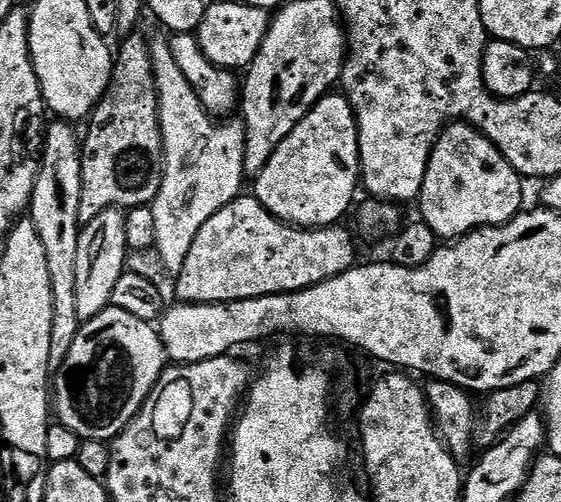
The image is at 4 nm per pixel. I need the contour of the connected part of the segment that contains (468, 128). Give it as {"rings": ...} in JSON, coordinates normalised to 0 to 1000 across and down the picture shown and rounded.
{"rings":[[[811,239],[795,249],[772,289],[743,400],[745,428],[781,476],[813,478],[841,458],[913,438],[934,412],[932,369],[922,339],[848,253]]]}

